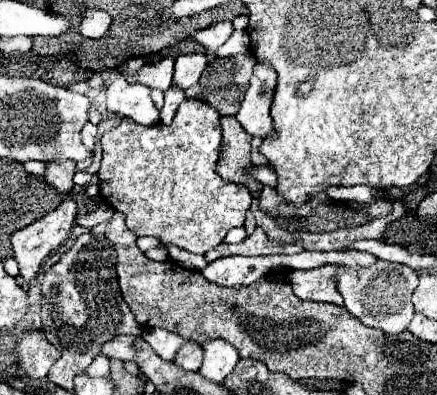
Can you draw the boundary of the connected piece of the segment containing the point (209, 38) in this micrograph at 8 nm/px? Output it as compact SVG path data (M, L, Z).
M226 21L226 23L216 23L214 27L208 27L208 29L202 29L202 31L196 31L196 33L194 33L194 39L206 49L206 59L208 59L208 63L216 59L218 47L226 43L226 39L230 37L232 31L234 31L232 23Z

